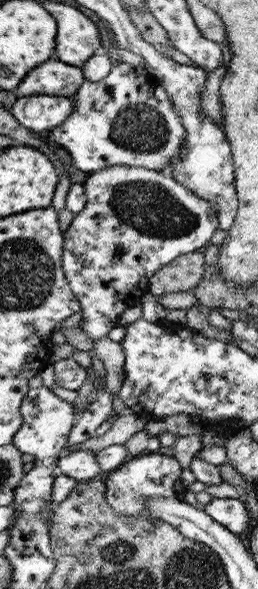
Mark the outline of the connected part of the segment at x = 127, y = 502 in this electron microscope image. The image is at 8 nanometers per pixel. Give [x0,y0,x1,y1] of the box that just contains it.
[106,452,188,517]

